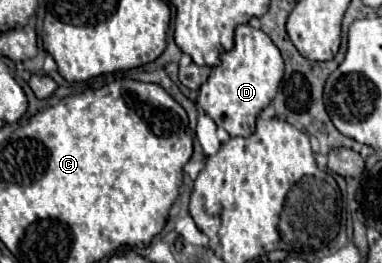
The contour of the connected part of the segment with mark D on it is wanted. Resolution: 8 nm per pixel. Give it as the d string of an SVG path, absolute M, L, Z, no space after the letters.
M243 24L235 28L235 46L221 54L221 64L211 70L209 80L199 88L197 104L229 136L251 136L259 112L275 98L281 78L283 58L273 40L265 32Z

